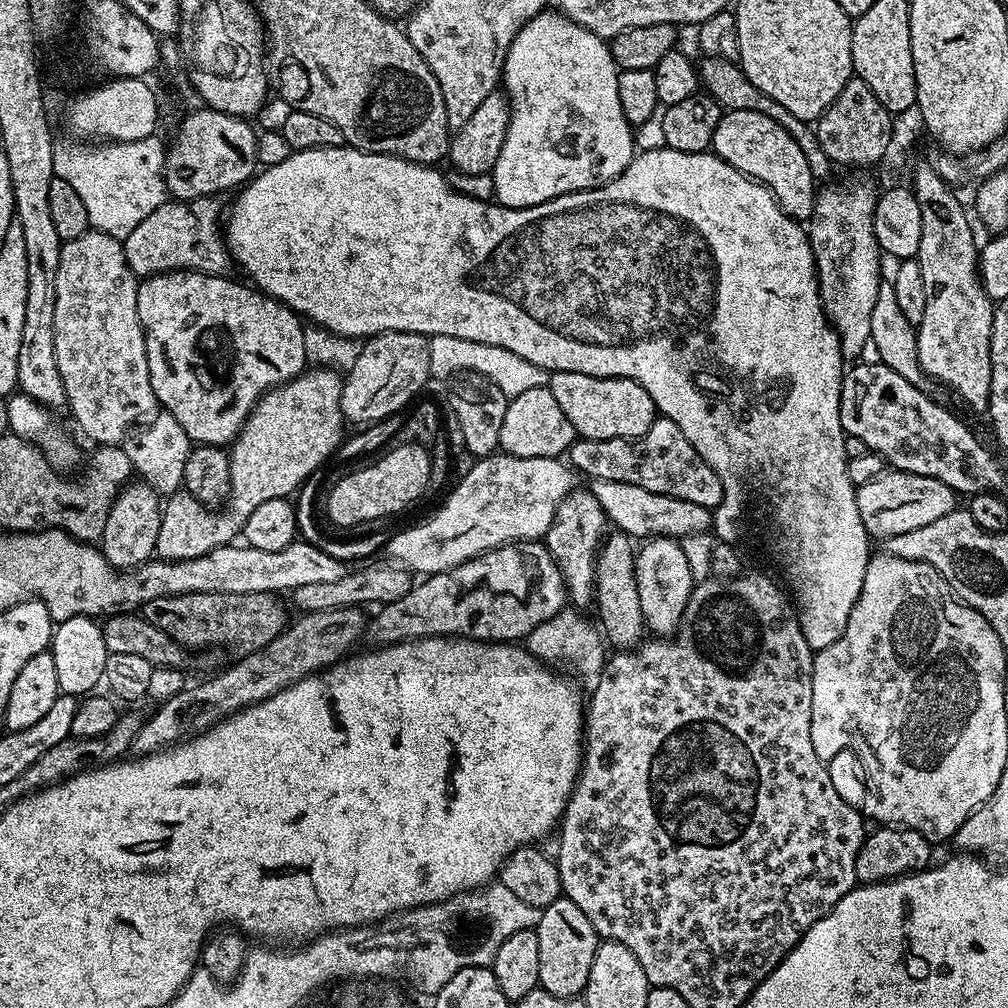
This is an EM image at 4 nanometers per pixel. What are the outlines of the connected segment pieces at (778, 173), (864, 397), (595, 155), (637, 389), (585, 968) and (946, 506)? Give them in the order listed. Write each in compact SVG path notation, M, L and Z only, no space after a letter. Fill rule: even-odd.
M758 108L725 111L712 139L711 151L724 160L732 161L735 168L752 174L765 172L771 187L781 197L792 196L795 192L813 191L812 167L808 165L802 146L798 146L795 136L791 136L767 111Z
M857 363L857 368L849 367L844 373L842 390L840 391L840 426L845 433L854 438L862 438L873 453L880 448L896 448L896 444L904 444L912 432L916 432L916 385L906 382L900 374L894 374L885 364Z
M543 10L533 17L532 20L528 20L522 30L512 39L507 52L502 57L502 84L504 80L504 88L508 91L506 100L510 105L510 111L508 114L508 126L502 133L504 141L501 144L499 141L498 147L495 149L495 159L490 167L490 175L493 182L495 203L505 208L529 208L530 206L538 206L547 200L553 200L556 196L561 196L567 192L578 192L582 188L595 188L605 178L611 178L620 173L621 165L619 163L608 163L619 152L629 151L628 153L631 153L634 148L633 129L626 124L625 118L621 114L620 103L618 102L618 78L620 77L620 72L612 57L611 47L609 47L604 38L590 29L574 23L570 17L565 16L560 10L550 11Z
M553 372L546 387L554 394L554 402L558 402L558 410L562 410L565 421L570 428L572 424L577 432L575 435L585 440L636 440L646 434L658 418L650 394L646 394L646 390L642 390L642 386L633 380Z
M559 898L539 913L534 931L538 938L539 987L562 1000L579 997L590 978L590 966L598 947L596 931L586 914L574 902Z
M885 470L881 475L884 480L874 477L872 488L864 492L864 512L868 512L868 516L862 517L861 520L868 520L865 531L872 528L868 533L869 537L874 532L893 532L898 538L906 534L904 528L909 528L911 532L928 530L935 525L938 518L957 511L957 493L934 477L920 477L918 474L893 470ZM872 520L876 520L876 524L872 524Z

